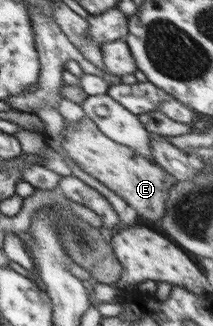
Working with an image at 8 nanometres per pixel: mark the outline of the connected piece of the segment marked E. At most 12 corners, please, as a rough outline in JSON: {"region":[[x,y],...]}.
{"region":[[65,120],[61,146],[146,220],[166,213],[171,173]]}

